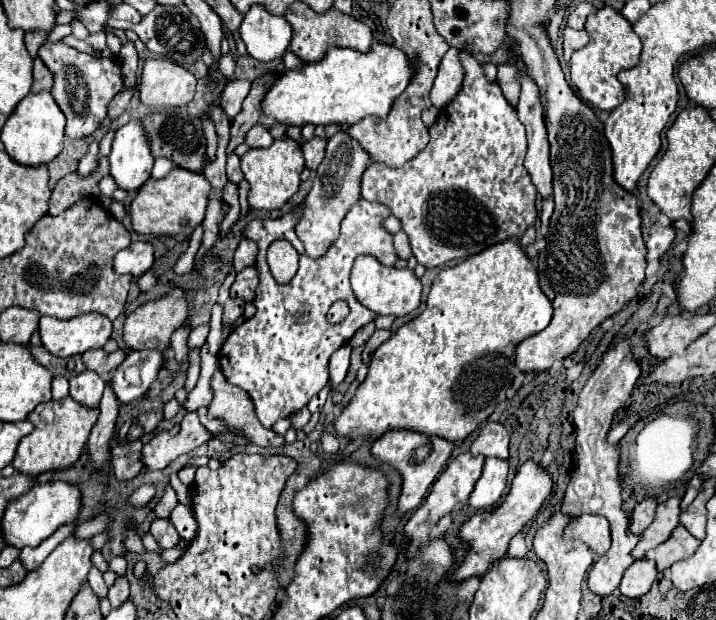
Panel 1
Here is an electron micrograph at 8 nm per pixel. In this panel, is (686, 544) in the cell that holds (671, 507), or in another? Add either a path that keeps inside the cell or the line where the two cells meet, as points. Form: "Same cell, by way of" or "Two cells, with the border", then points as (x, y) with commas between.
Two cells, with the border (644, 559), (649, 550), (668, 540), (673, 530), (680, 523)

